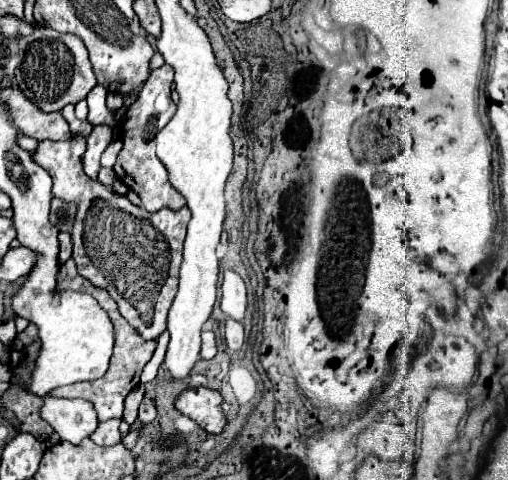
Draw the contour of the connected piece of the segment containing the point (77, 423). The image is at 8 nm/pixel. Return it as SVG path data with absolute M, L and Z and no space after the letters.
M47 397L45 405L41 407L41 417L55 429L61 439L73 445L79 445L79 441L91 437L99 423L93 405L85 399Z

